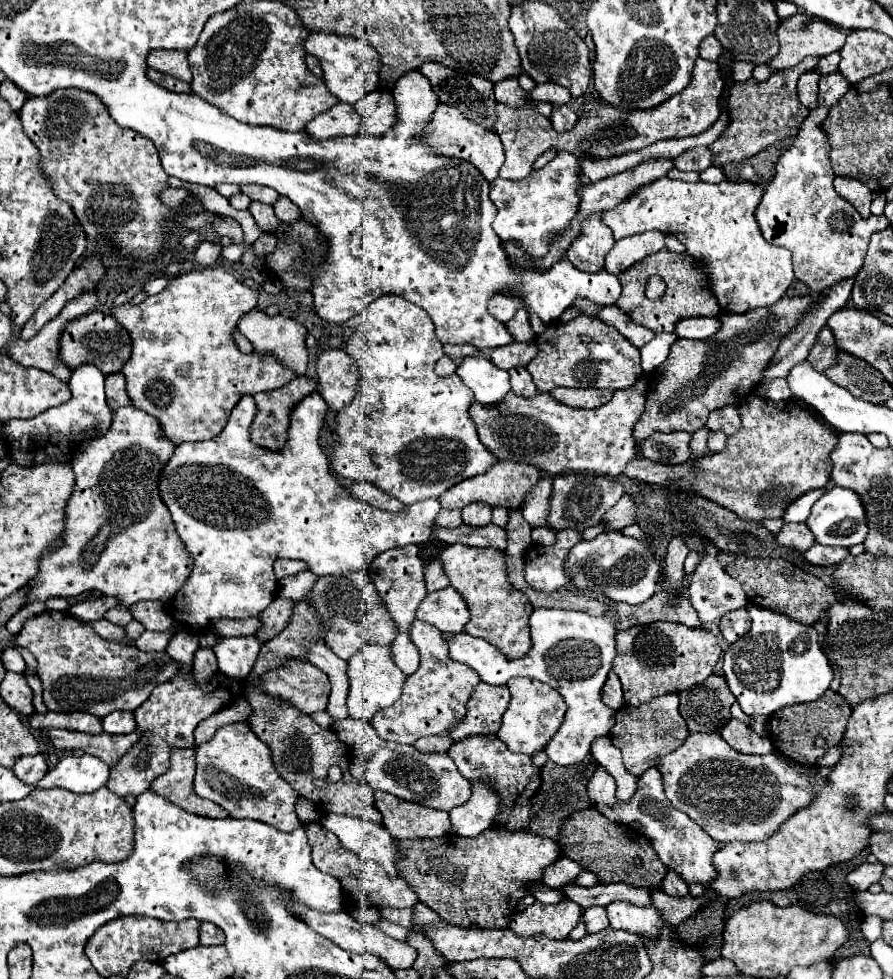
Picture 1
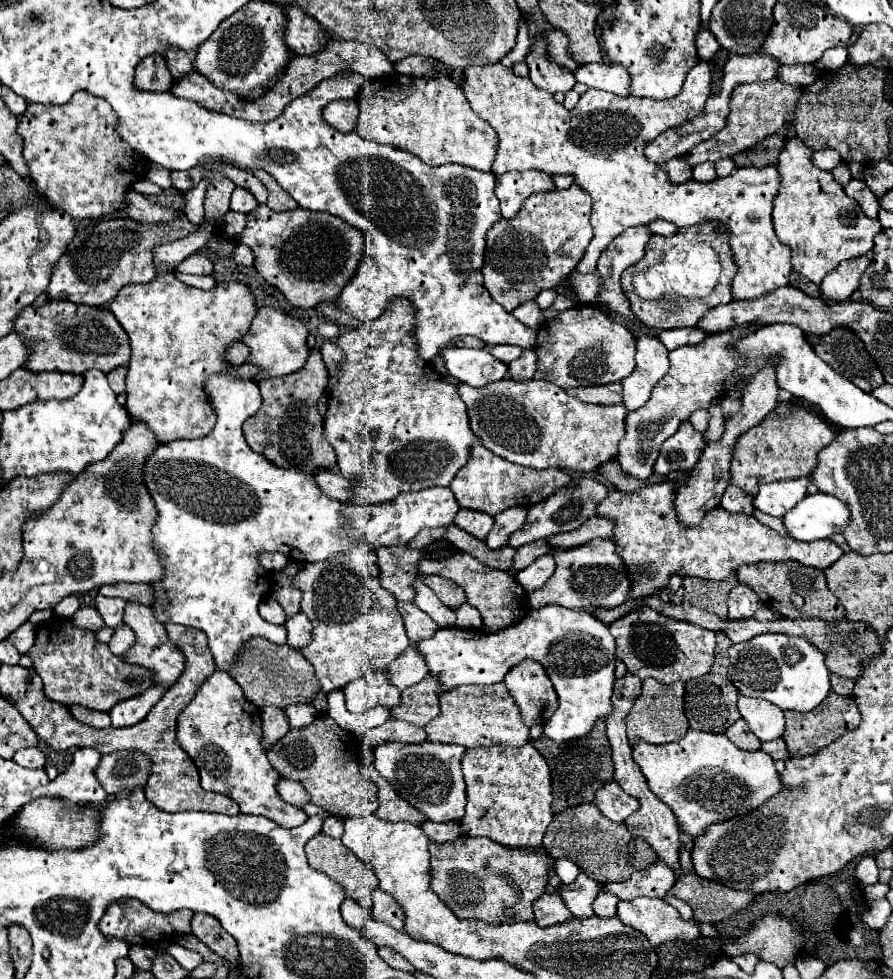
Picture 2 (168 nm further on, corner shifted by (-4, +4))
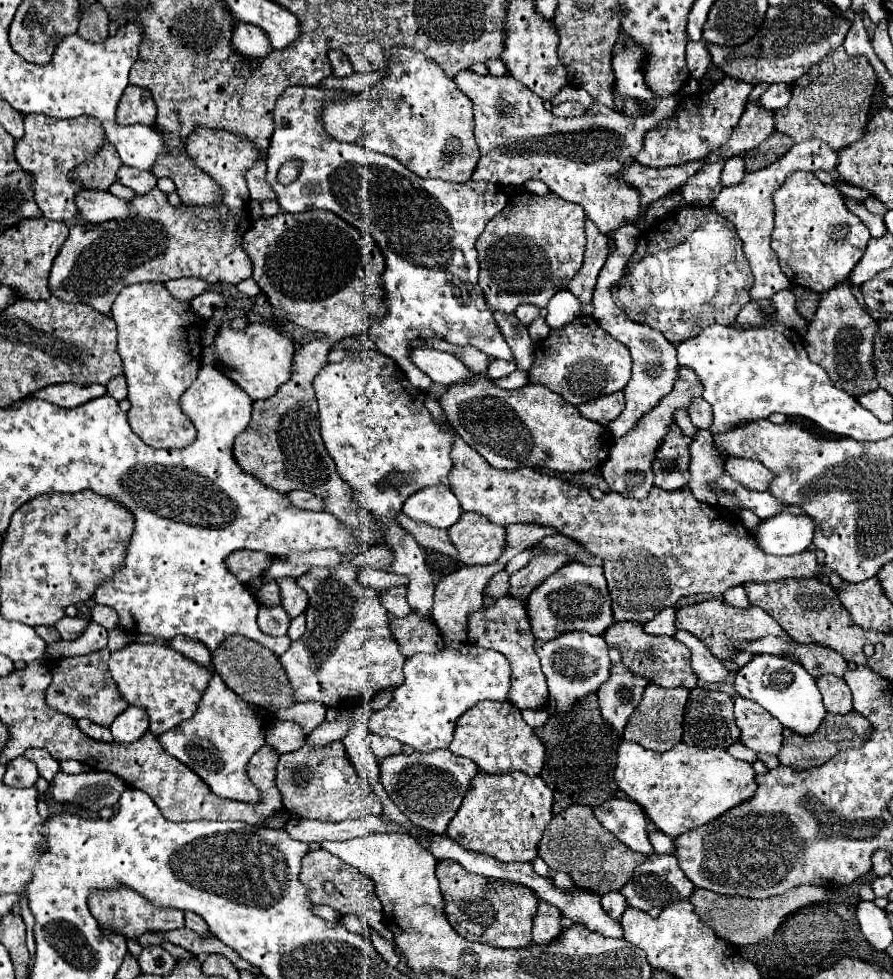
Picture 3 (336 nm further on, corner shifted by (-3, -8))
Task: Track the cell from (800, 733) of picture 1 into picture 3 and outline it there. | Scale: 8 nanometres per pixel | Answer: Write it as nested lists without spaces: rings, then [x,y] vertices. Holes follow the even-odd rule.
[[[851,711],[847,715],[835,715],[835,713],[827,713],[821,727],[813,733],[813,735],[797,735],[791,729],[783,729],[783,747],[779,751],[779,761],[781,765],[787,765],[795,771],[803,771],[809,767],[817,767],[823,765],[825,761],[829,761],[833,755],[837,755],[843,749],[851,749],[851,747],[861,747],[863,739],[869,739],[871,735],[871,725],[863,719],[863,715],[859,715],[857,711]],[[865,727],[865,731],[863,731]],[[865,735],[865,737],[863,737]]]

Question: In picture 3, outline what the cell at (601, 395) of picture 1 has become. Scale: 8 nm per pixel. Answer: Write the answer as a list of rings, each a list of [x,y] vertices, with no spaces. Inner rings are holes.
[[[619,391],[619,393],[613,393],[613,395],[605,395],[601,399],[583,403],[577,409],[581,411],[583,417],[587,417],[591,421],[597,421],[601,425],[607,425],[609,421],[619,417],[623,407],[625,407],[625,399],[623,399],[623,391]]]

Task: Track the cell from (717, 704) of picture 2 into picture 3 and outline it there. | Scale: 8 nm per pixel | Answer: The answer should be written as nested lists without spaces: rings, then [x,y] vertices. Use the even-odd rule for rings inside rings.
[[[701,687],[693,689],[689,693],[689,701],[685,707],[683,743],[701,749],[727,749],[737,739],[739,739],[739,727],[735,725],[735,717],[733,717],[733,699],[723,691],[709,691]]]

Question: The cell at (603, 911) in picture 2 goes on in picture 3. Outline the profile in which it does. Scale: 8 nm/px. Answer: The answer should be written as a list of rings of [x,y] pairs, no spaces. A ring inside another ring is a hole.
[[[613,891],[609,895],[603,895],[601,897],[601,905],[605,909],[605,913],[611,917],[611,919],[619,919],[621,913],[627,909],[627,903],[623,899],[623,895],[619,891]]]

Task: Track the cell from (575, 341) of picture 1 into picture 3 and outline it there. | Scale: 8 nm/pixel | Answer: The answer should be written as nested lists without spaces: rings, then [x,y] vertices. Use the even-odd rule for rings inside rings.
[[[581,315],[535,345],[535,363],[529,371],[529,383],[545,385],[559,393],[567,403],[581,405],[591,399],[621,391],[631,379],[631,355],[621,341],[603,331],[589,315]]]

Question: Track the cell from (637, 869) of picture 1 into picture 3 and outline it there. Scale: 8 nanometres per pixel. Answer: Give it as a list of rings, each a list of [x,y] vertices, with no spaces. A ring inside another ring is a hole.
[[[573,805],[551,819],[543,839],[539,841],[539,855],[551,869],[567,873],[577,887],[597,895],[607,895],[621,889],[633,877],[635,867],[647,859],[647,855],[631,851],[623,845],[595,819],[589,807],[581,805]]]

